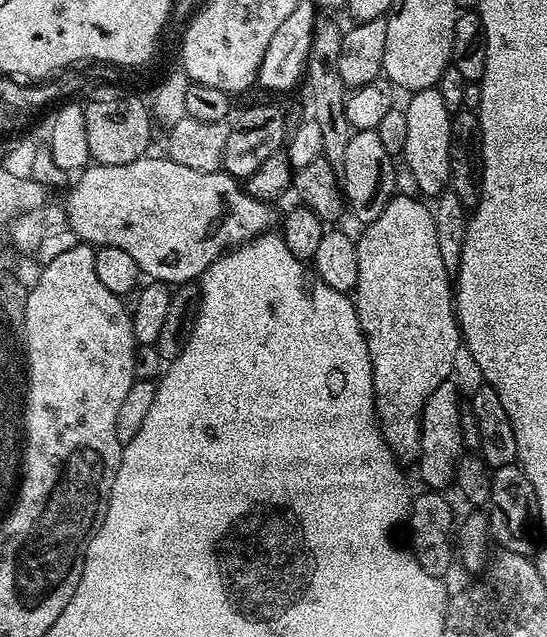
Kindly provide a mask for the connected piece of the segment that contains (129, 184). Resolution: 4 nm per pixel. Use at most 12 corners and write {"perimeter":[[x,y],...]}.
{"perimeter":[[92,163],[68,225],[145,278],[195,282],[273,228],[229,173]]}

